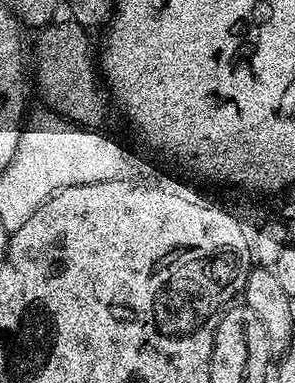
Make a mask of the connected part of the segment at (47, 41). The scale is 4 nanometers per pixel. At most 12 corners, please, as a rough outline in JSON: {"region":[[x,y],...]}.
{"region":[[87,30],[38,34],[34,85],[45,108],[99,130],[105,92]]}

